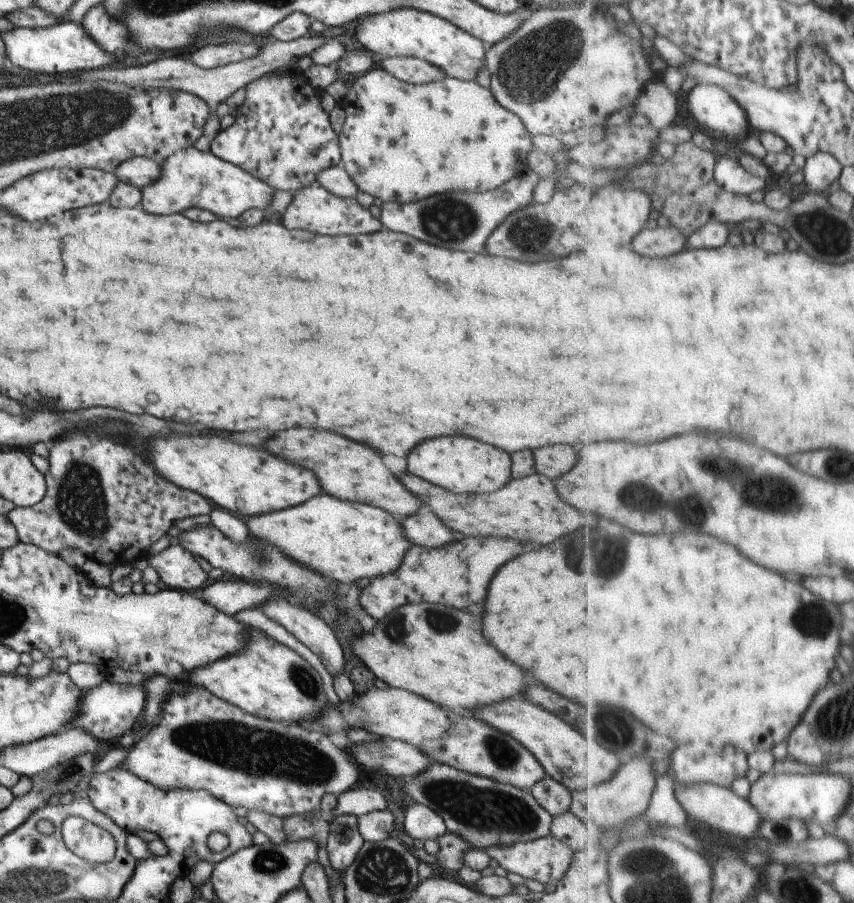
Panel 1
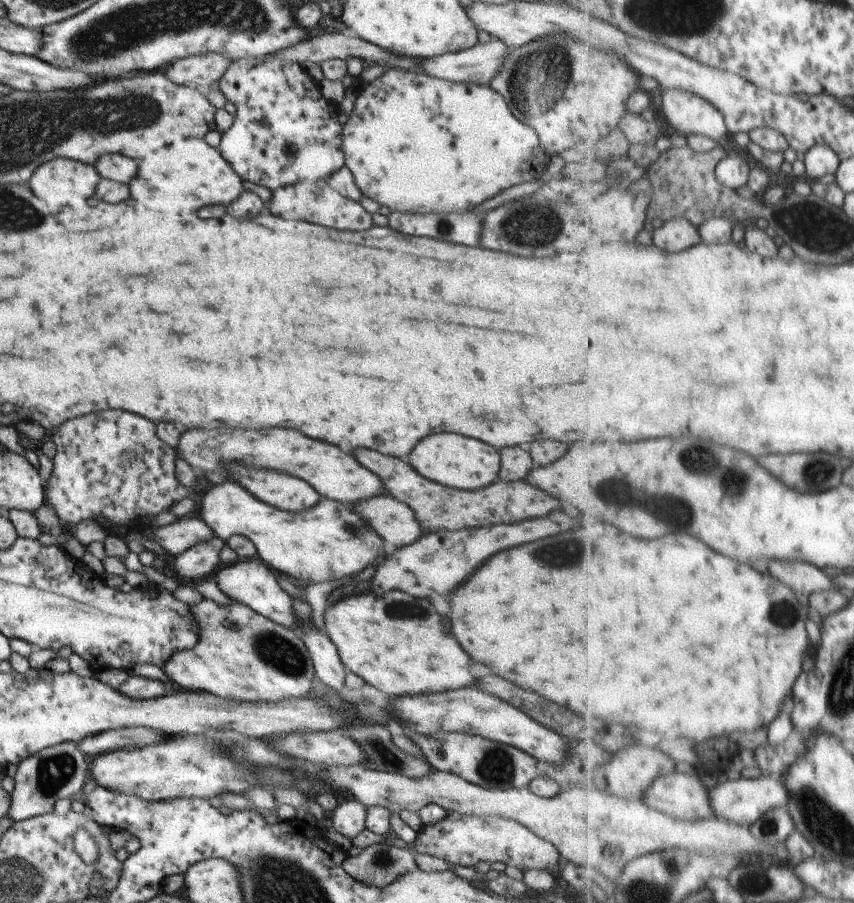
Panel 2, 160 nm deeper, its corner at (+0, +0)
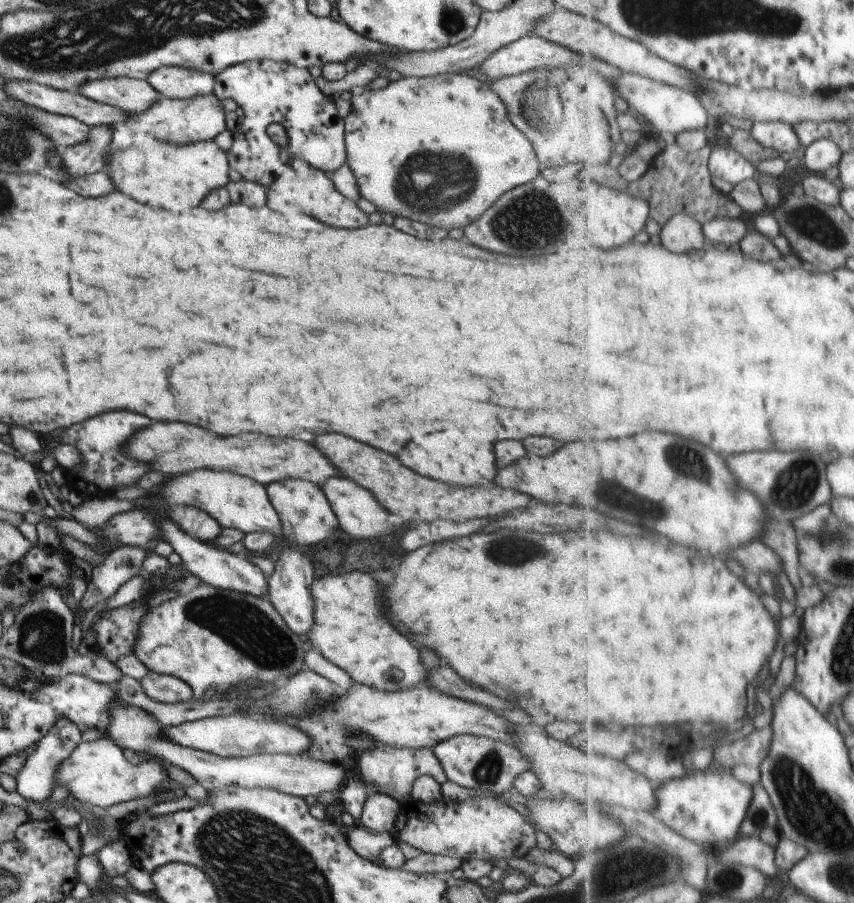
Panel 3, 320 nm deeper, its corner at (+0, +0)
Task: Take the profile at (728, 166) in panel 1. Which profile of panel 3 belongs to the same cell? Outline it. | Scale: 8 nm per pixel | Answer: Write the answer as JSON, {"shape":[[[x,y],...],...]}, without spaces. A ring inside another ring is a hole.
{"shape":[[[717,146],[709,158],[709,169],[715,178],[723,179],[734,186],[755,179],[756,166],[732,146]]]}

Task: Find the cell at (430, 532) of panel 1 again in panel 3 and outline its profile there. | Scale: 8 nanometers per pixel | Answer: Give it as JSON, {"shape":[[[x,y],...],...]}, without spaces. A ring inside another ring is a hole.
{"shape":[[[329,478],[321,483],[323,492],[327,492],[327,502],[337,516],[339,526],[357,538],[375,538],[379,534],[387,534],[393,530],[393,524],[387,520],[387,512],[379,508],[379,504],[369,498],[364,488],[343,478]]]}

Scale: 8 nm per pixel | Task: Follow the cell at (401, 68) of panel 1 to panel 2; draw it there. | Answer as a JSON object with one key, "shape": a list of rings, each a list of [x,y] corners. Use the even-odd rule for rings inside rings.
{"shape":[[[491,38],[469,49],[421,58],[423,62],[417,69],[423,70],[431,78],[487,85],[509,50],[501,40]]]}

